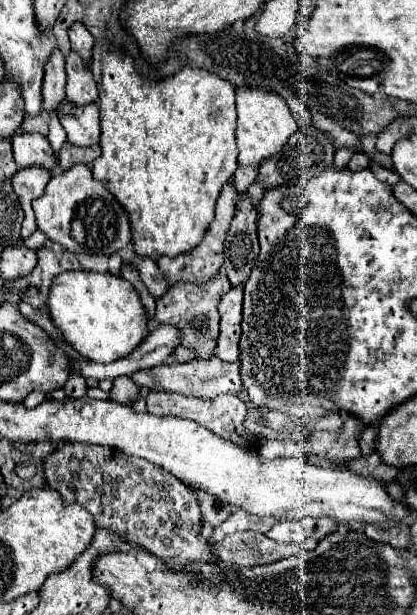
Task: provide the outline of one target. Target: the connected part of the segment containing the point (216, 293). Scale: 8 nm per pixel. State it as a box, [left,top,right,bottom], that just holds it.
[154,271,230,359]

